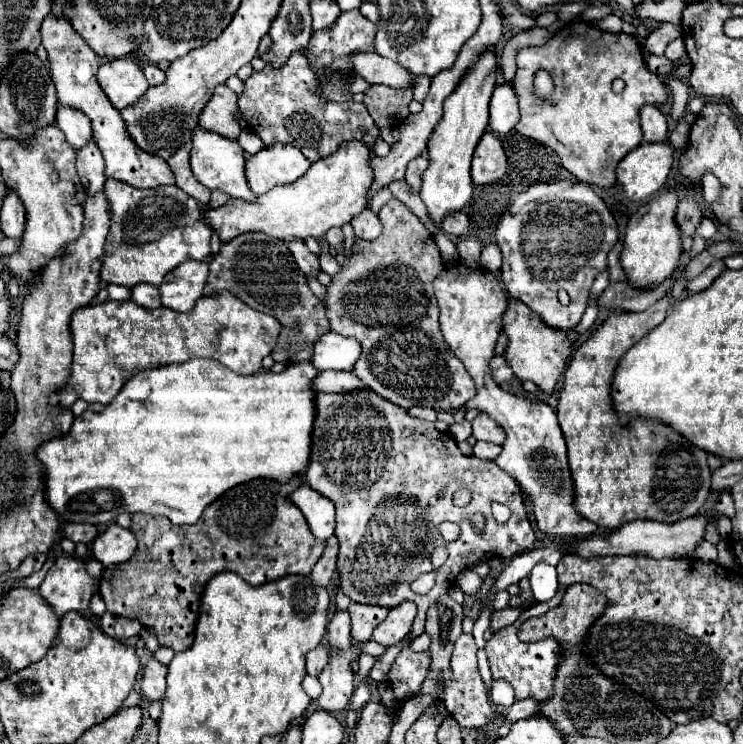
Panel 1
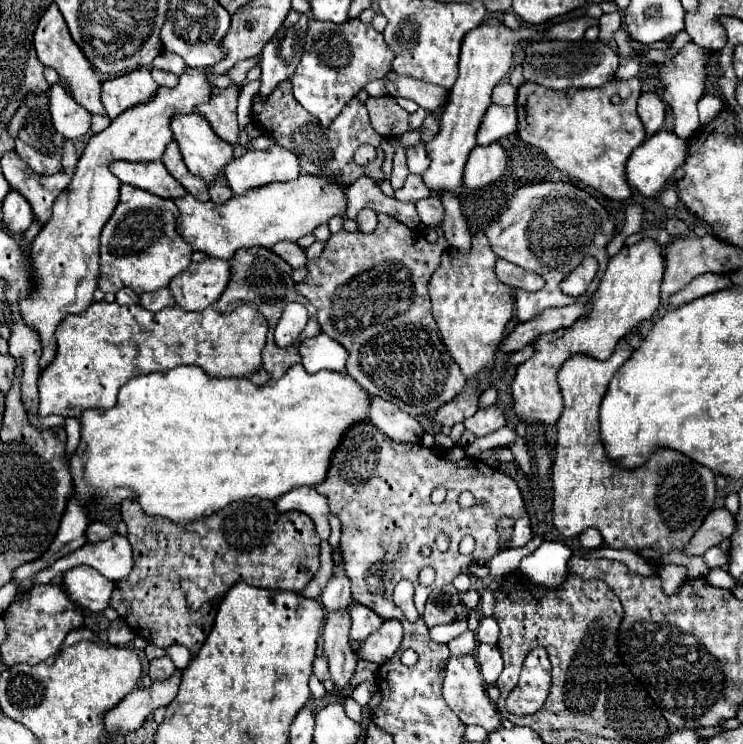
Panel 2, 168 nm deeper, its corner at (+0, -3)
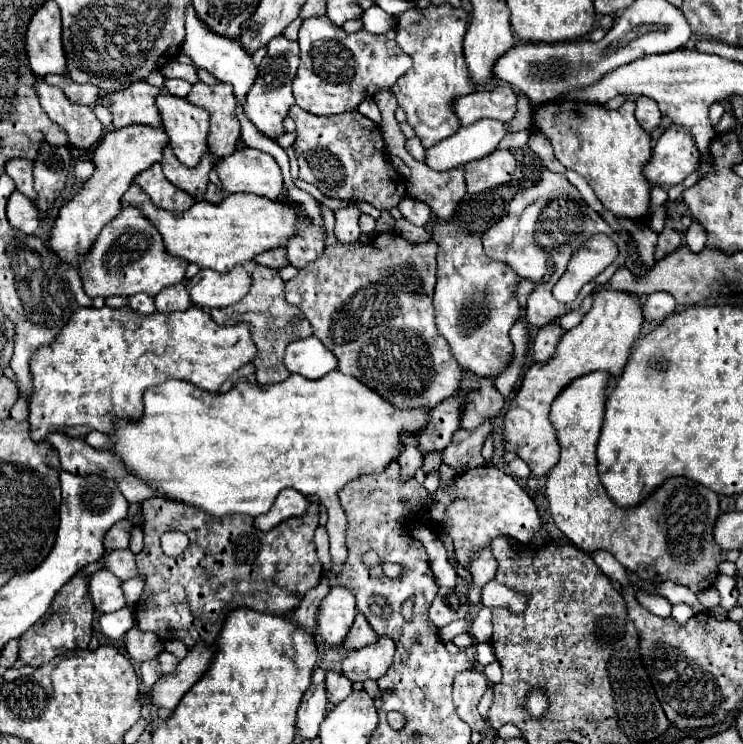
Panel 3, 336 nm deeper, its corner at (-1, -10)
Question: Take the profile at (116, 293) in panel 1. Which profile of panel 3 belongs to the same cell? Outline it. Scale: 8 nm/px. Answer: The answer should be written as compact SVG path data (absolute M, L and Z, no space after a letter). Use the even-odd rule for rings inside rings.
M134 294L128 298L128 308L140 312L140 314L152 314L154 312L154 300L148 294Z

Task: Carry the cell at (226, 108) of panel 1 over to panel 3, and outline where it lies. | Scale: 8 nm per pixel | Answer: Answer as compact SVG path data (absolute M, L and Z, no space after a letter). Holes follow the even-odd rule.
M194 84L188 92L188 102L208 110L210 114L210 134L208 148L216 156L230 156L236 150L236 140L240 138L240 122L236 118L236 98L230 84Z

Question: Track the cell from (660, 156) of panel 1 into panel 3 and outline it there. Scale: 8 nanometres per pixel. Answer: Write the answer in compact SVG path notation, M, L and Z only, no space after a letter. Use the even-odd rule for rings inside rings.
M672 126L658 138L650 160L644 164L644 176L652 186L670 188L682 184L698 160L700 152L694 138L684 128Z

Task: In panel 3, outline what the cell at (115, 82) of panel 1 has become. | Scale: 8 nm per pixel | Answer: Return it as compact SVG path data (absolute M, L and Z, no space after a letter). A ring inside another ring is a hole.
M138 80L126 90L104 94L102 106L106 106L114 114L114 128L124 128L130 124L160 126L162 118L156 106L158 94L160 88L148 84L146 80Z

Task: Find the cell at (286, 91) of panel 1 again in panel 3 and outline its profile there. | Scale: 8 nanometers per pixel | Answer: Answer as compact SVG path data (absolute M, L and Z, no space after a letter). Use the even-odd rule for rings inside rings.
M296 104L288 110L288 116L296 122L298 138L292 148L296 152L300 178L304 182L314 184L320 192L332 198L336 192L354 192L354 198L364 200L378 210L398 206L406 194L406 178L398 174L392 164L388 164L382 130L378 130L370 118L358 110L332 118L320 118L308 114Z

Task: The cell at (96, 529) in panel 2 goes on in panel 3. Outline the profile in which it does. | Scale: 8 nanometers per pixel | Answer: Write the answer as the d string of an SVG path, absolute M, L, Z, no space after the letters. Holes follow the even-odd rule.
M122 520L118 524L112 526L112 530L108 530L104 534L104 548L108 550L116 550L116 548L128 548L128 540L130 540L130 528L134 524L130 520Z

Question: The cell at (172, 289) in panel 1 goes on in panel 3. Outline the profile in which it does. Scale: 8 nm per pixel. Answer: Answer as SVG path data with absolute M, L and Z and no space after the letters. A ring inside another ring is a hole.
M244 266L228 274L220 274L210 268L202 268L194 278L186 280L186 290L192 304L200 308L224 308L236 304L244 294L248 294L250 274Z

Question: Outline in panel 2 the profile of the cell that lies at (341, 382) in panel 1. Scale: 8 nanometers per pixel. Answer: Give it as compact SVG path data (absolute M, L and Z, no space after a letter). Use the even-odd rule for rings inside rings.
M371 397L371 423L397 443L417 443L425 433L415 417L379 397Z

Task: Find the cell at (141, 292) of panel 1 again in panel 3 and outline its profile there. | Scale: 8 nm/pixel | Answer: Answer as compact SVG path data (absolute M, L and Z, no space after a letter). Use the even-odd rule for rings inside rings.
M184 282L180 286L164 288L154 298L154 302L156 302L156 312L162 312L162 314L170 314L170 312L176 312L176 310L186 310L186 308L192 306Z

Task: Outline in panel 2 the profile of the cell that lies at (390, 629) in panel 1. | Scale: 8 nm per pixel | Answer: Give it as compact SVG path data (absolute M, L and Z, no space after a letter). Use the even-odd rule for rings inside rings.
M391 619L391 621L385 621L379 631L371 633L357 647L355 653L359 655L361 661L373 661L377 665L383 665L395 655L395 651L401 645L401 639L403 639L403 627L399 621Z

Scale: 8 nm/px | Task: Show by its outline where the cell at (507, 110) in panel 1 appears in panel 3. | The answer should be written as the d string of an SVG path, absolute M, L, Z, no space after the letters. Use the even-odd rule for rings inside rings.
M480 120L472 126L460 126L456 134L438 142L432 150L426 150L426 164L432 170L442 172L472 160L480 160L492 154L506 134L508 128L500 120Z

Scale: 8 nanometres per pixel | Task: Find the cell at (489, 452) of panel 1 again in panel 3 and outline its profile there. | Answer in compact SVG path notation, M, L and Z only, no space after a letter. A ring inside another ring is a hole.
M516 458L516 460L512 460L508 464L508 474L514 476L514 478L528 478L530 476L530 468L528 468L528 464L524 460Z

